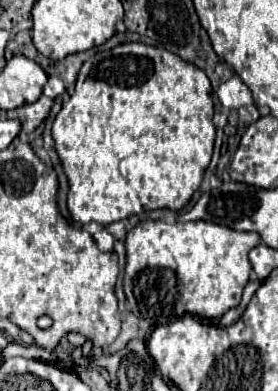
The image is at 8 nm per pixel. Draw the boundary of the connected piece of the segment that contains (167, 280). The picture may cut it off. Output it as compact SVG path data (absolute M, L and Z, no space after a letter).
M140 221L126 235L126 271L124 271L124 293L126 307L150 325L166 325L176 321L184 313L220 319L228 309L240 303L242 289L248 283L252 265L248 253L260 241L258 233L234 231L210 221L190 223L164 223L164 221Z

